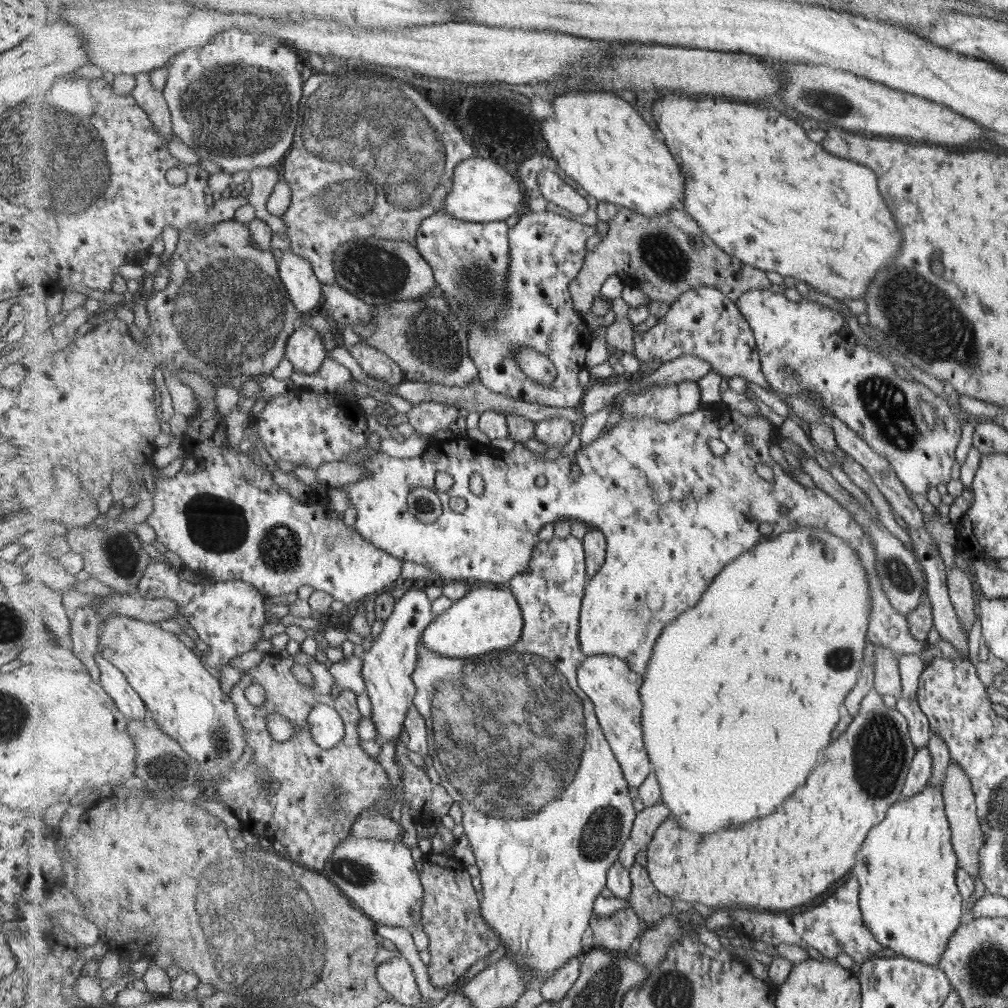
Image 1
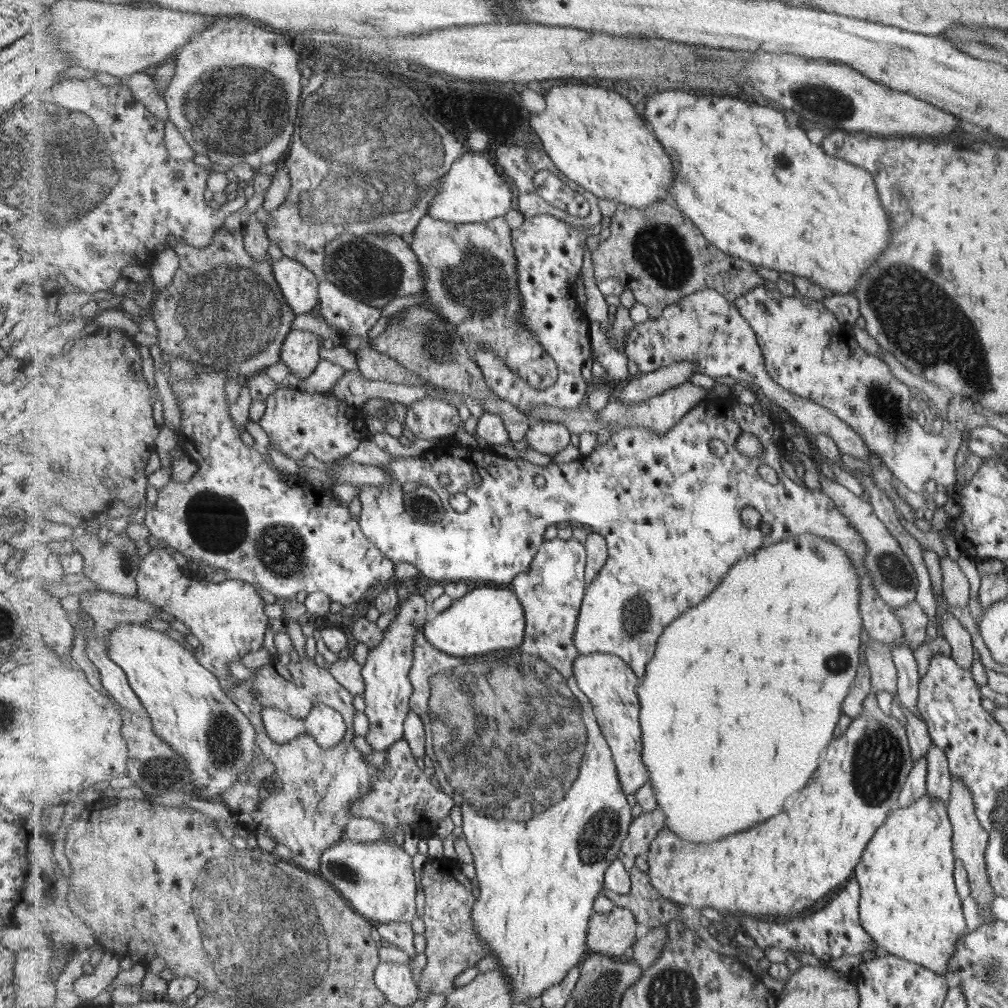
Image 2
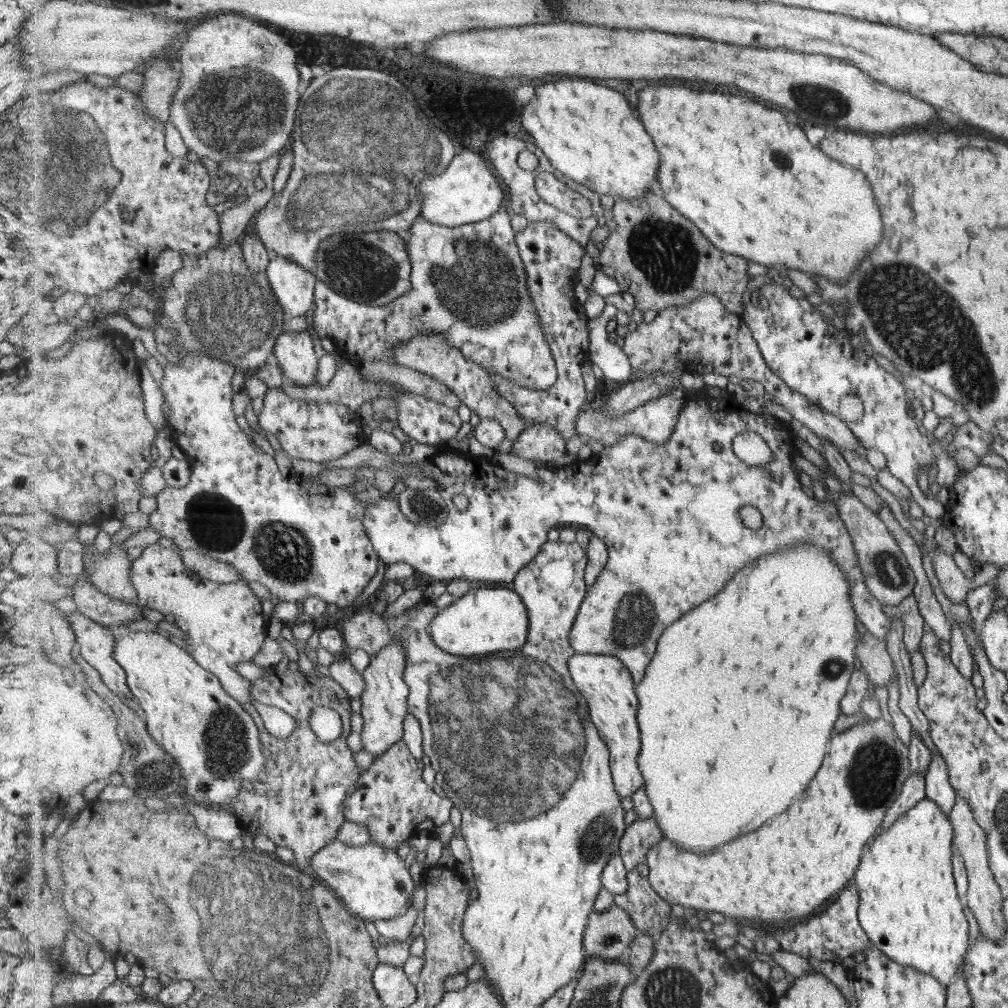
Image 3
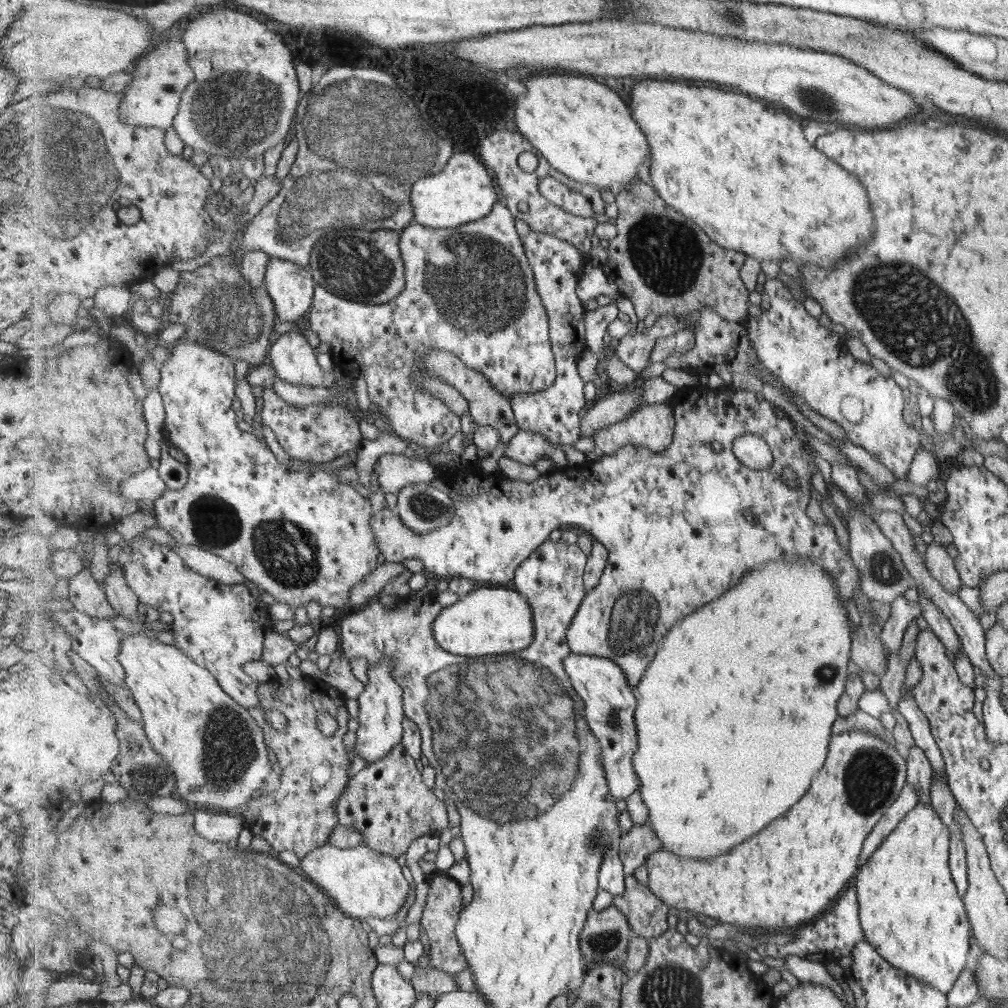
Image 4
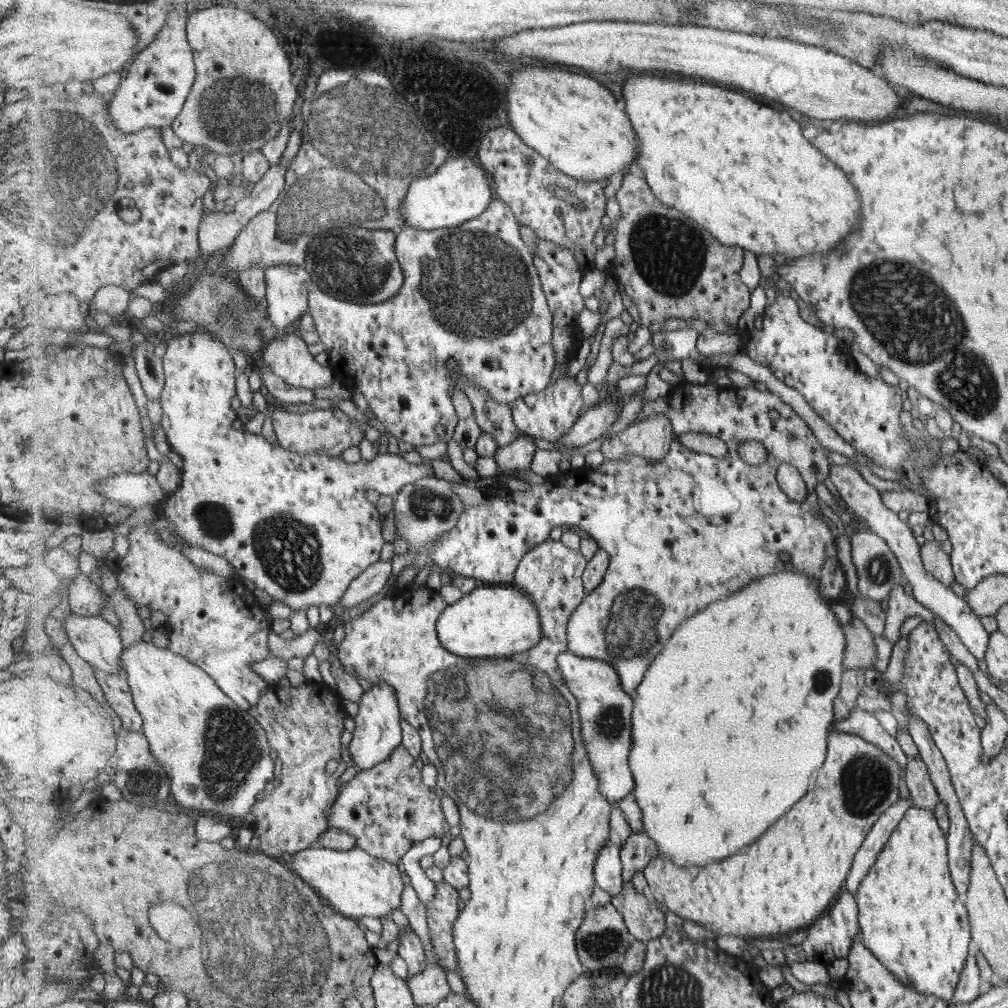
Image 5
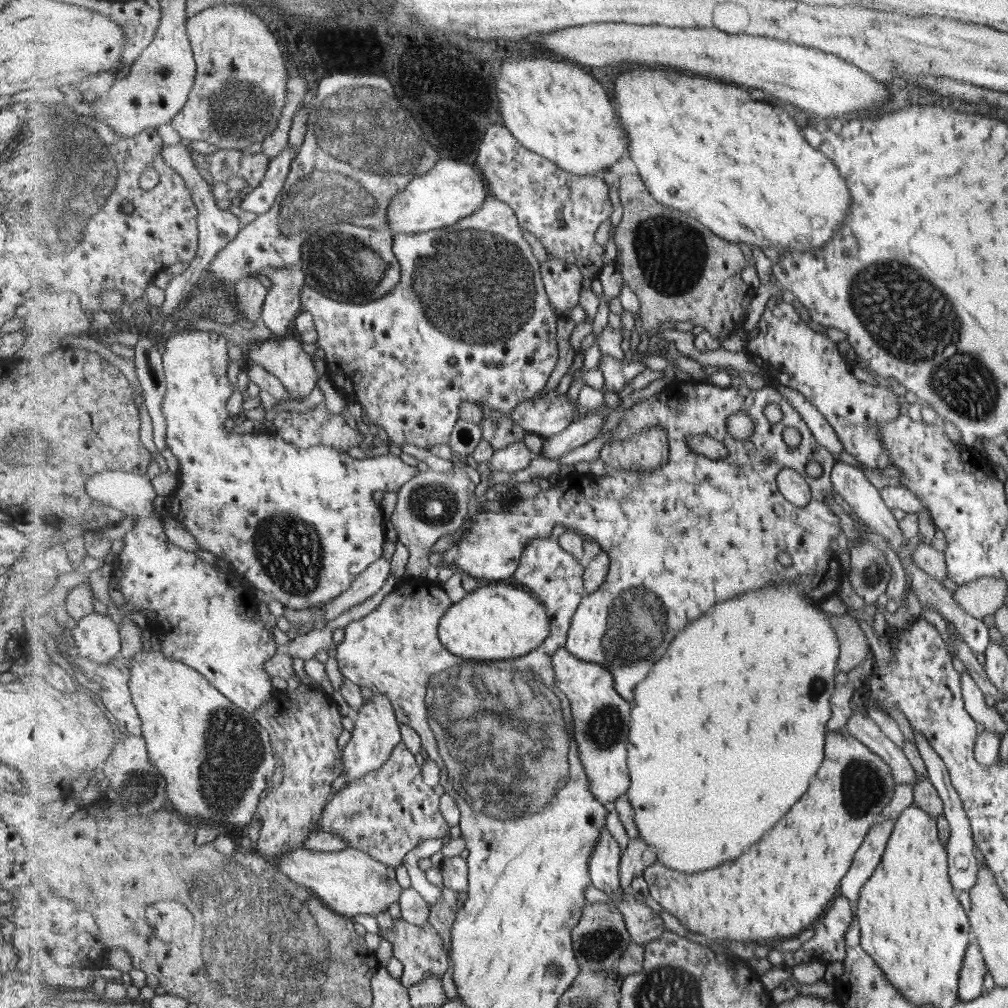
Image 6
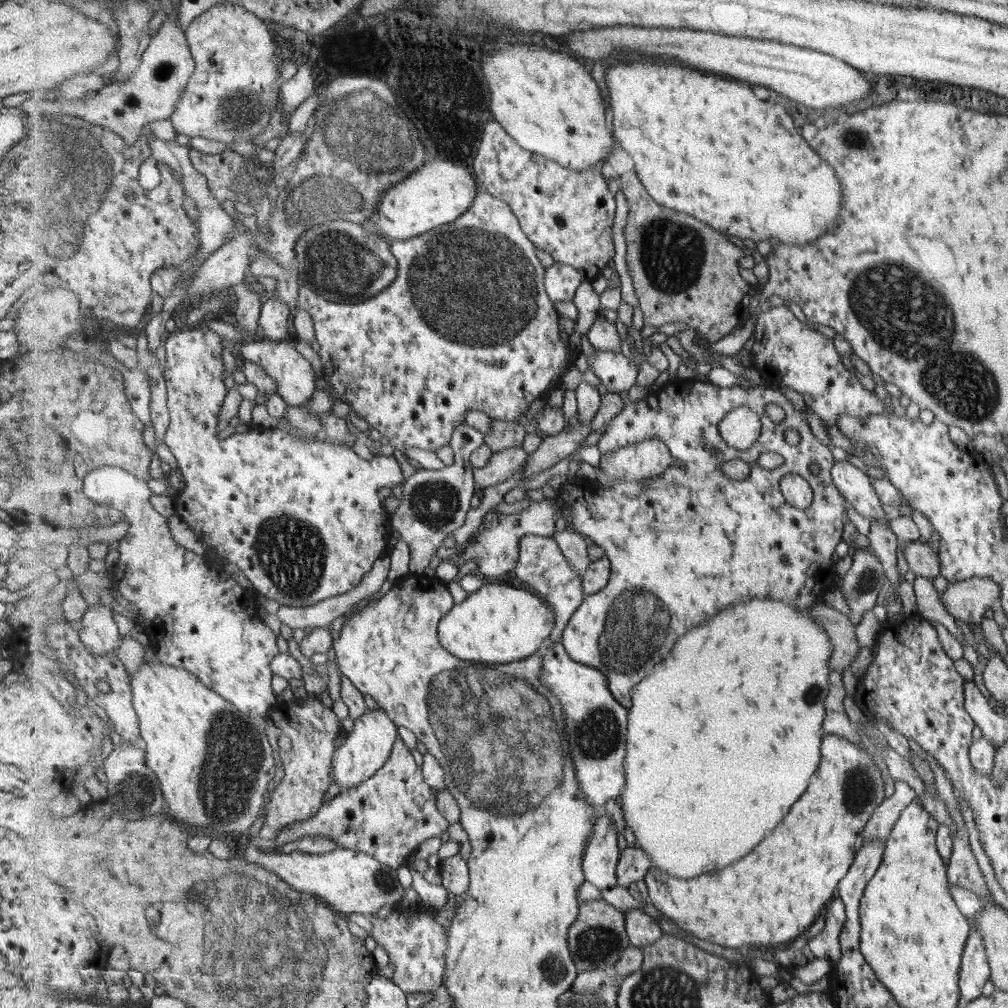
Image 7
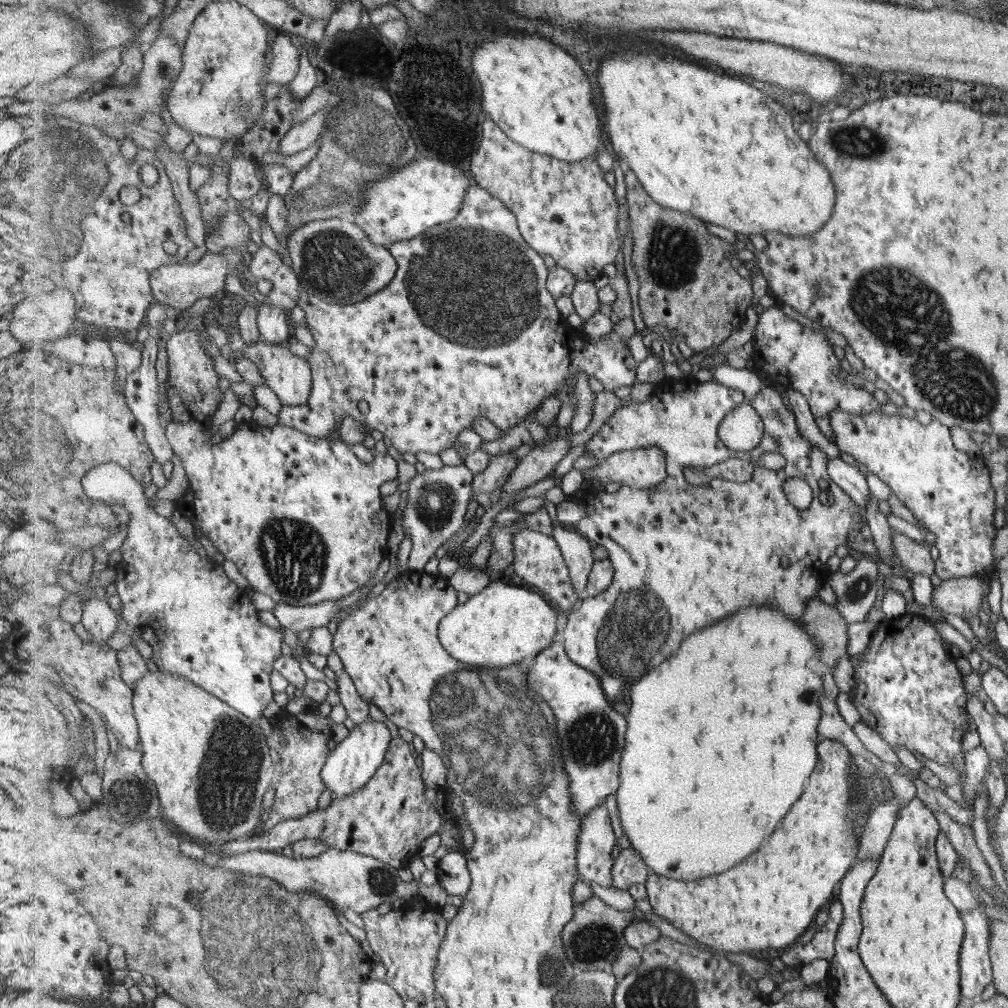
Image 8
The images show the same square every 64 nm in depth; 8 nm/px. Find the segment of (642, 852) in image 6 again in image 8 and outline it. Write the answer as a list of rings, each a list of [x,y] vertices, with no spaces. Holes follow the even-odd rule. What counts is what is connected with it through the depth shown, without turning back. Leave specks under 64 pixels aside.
[[[632,847],[623,849],[613,865],[613,888],[630,890],[633,885],[646,884],[651,868],[643,862],[643,856]]]

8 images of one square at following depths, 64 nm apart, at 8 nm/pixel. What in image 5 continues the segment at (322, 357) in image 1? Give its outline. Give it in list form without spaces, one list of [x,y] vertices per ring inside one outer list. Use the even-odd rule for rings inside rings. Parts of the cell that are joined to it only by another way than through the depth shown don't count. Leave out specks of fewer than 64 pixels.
[[[292,329],[268,342],[257,362],[263,364],[277,376],[280,376],[287,386],[309,388],[309,390],[331,386],[335,379],[334,372],[329,367],[319,364],[313,357],[313,354],[307,348],[307,344],[305,344],[305,340],[301,338],[297,331]]]

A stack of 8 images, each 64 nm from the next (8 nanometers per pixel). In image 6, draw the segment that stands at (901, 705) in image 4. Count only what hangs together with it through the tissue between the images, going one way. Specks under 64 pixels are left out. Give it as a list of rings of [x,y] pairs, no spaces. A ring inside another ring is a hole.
[[[913,732],[914,744],[923,760],[925,769],[927,771],[927,778],[929,782],[935,788],[935,792],[942,802],[942,814],[945,820],[948,822],[949,838],[947,838],[947,858],[949,859],[950,866],[950,882],[953,884],[955,890],[969,891],[969,888],[975,884],[977,880],[977,863],[973,856],[974,844],[972,834],[970,832],[970,825],[965,811],[962,809],[961,801],[958,794],[950,783],[948,772],[943,764],[943,761],[937,753],[931,748],[931,744],[927,742],[927,738],[921,734],[921,732]]]

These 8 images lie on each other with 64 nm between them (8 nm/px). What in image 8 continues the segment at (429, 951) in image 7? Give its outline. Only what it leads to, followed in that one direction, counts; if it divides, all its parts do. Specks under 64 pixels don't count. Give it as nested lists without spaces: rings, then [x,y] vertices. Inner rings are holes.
[[[421,897],[417,906],[403,906],[398,910],[390,910],[379,914],[373,909],[362,914],[364,930],[372,952],[381,958],[386,969],[386,982],[390,983],[409,1000],[417,1000],[419,1004],[435,1000],[435,969],[439,966],[439,949],[447,936],[449,923],[439,907],[427,906],[428,900]],[[425,902],[425,904],[423,904]]]

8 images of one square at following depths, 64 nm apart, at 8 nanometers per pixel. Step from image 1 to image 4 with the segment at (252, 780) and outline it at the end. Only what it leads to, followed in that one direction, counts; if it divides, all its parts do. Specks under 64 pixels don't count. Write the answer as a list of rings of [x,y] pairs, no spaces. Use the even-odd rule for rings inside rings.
[[[311,676],[302,679],[293,680],[289,678],[286,682],[273,678],[269,682],[260,682],[259,684],[260,706],[267,710],[281,710],[289,725],[287,729],[275,729],[271,722],[265,718],[264,710],[253,708],[250,713],[255,717],[258,725],[265,730],[266,744],[272,750],[278,764],[282,768],[281,787],[273,793],[258,793],[251,798],[251,802],[247,806],[243,806],[240,812],[245,819],[245,826],[252,832],[254,837],[261,837],[273,848],[273,852],[283,852],[283,850],[292,850],[294,854],[303,859],[305,855],[311,851],[323,847],[330,841],[331,834],[335,832],[335,828],[339,826],[339,799],[343,797],[343,793],[347,790],[347,785],[351,782],[351,777],[347,776],[349,766],[351,766],[351,757],[349,750],[343,745],[343,738],[349,730],[347,722],[349,722],[349,710],[347,710],[347,697],[338,690],[337,687],[321,682]],[[319,712],[331,712],[337,722],[339,729],[335,731],[335,736],[327,737],[322,734],[319,729]]]

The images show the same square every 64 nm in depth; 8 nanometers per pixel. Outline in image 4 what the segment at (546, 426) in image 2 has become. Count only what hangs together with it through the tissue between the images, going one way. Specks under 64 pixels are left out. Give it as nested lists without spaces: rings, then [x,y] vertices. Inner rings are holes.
[[[520,430],[515,438],[505,446],[503,455],[511,460],[521,462],[521,464],[527,464],[527,466],[535,464],[545,455],[553,457],[558,468],[565,468],[569,464],[560,444],[551,442],[543,434],[523,430]]]

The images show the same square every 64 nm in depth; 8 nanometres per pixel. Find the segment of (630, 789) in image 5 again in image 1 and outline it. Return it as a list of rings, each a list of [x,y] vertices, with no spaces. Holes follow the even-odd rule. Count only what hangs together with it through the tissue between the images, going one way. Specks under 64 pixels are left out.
[[[615,655],[587,657],[579,667],[579,687],[592,698],[599,722],[606,732],[607,740],[614,749],[623,774],[631,788],[639,788],[653,772],[653,762],[647,752],[645,727],[643,726],[643,702],[641,689],[644,676],[637,674],[630,663]]]

